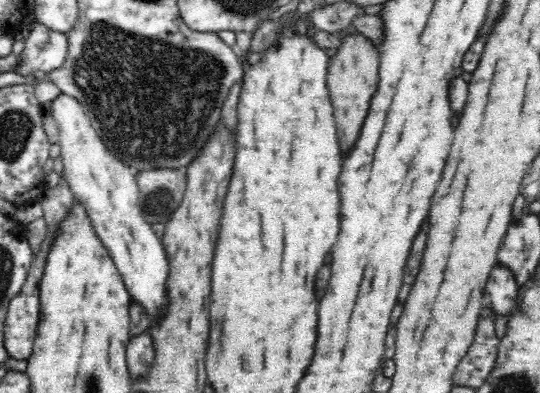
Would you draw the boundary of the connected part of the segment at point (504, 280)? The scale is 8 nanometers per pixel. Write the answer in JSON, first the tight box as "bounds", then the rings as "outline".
{"bounds":[484,262,518,315],"outline":[[[498,262],[492,266],[484,289],[484,305],[492,308],[497,315],[509,315],[516,305],[518,282],[514,272],[506,264]]]}

